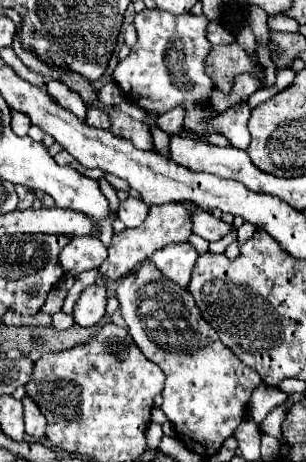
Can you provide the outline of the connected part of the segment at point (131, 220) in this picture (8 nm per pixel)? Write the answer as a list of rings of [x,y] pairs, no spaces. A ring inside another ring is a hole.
[[[129,197],[127,201],[123,201],[123,203],[119,205],[117,217],[119,217],[127,227],[139,227],[139,225],[145,221],[145,217],[147,217],[147,209],[149,209],[149,207],[147,207],[143,201]]]

